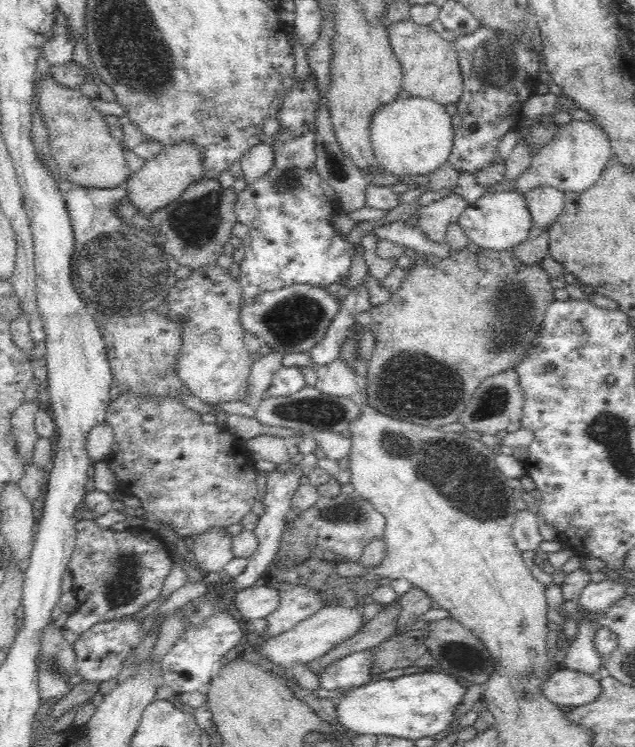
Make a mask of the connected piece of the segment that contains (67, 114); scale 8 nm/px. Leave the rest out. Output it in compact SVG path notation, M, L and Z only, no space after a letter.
M48 73L38 82L38 111L42 114L47 139L58 172L59 182L70 182L85 188L116 188L131 176L124 157L123 144L116 141L110 127L86 95L79 89L58 85Z

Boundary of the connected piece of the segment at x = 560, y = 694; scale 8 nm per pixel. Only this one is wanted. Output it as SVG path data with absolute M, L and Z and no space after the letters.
M560 668L542 684L542 693L557 705L584 706L594 702L602 692L602 685L595 676Z

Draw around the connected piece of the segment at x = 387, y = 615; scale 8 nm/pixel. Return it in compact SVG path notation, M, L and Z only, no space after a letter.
M400 598L391 604L382 606L382 610L371 620L364 623L358 632L348 640L337 644L330 652L320 659L315 659L308 665L308 670L314 675L323 672L325 667L335 664L352 652L362 652L368 648L377 647L389 636L392 636L396 629L396 618L400 610Z

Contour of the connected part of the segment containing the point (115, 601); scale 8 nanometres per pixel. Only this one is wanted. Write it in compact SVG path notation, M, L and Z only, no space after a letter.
M89 519L78 520L75 528L76 541L68 569L74 575L72 592L80 608L68 617L64 628L74 634L82 634L98 622L126 620L161 596L173 563L171 552L167 550L162 537L146 540L134 532L102 529Z

